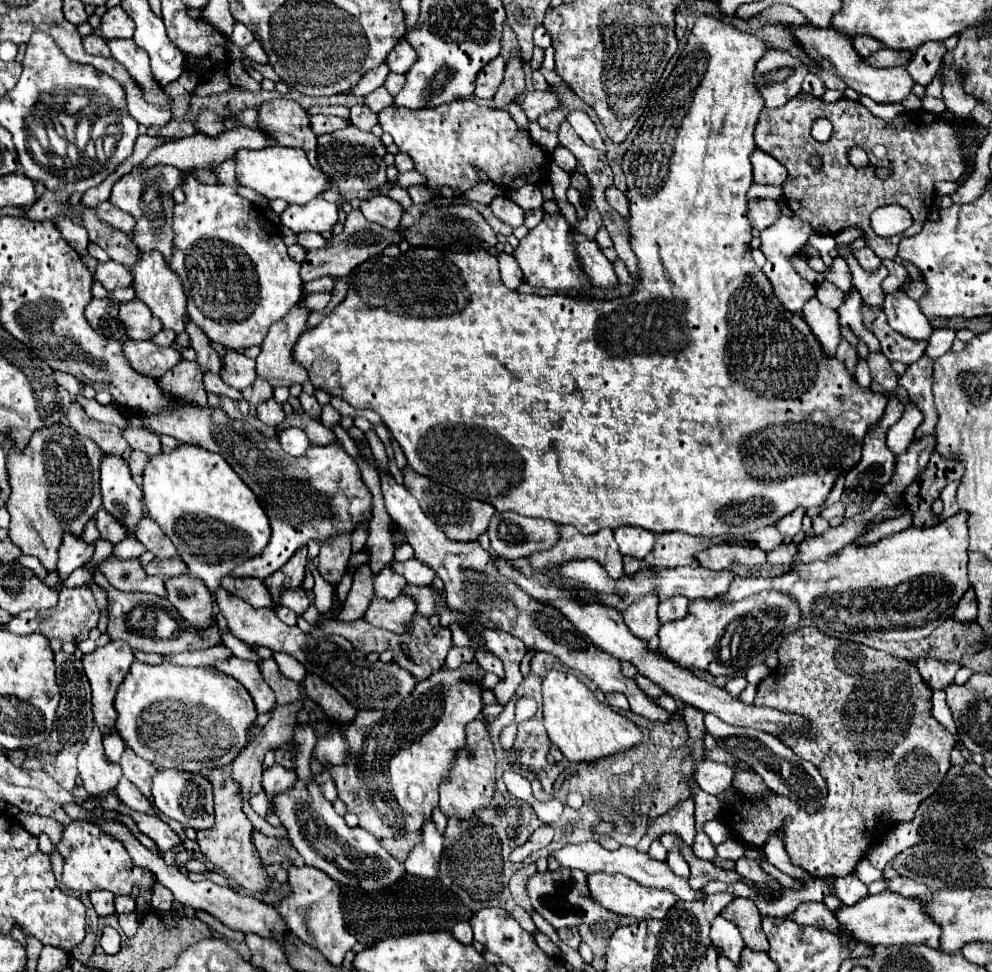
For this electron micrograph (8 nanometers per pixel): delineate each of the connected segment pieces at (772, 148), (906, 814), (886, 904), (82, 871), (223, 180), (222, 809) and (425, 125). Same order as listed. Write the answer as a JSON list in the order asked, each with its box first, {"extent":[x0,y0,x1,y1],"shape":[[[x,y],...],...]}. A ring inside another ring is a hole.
[{"extent":[755,92,967,258],"shape":[[[799,92],[799,96],[791,98],[781,108],[763,108],[755,130],[755,142],[759,150],[771,154],[787,168],[789,176],[783,184],[783,198],[795,216],[809,222],[815,232],[831,236],[857,226],[865,234],[865,244],[879,258],[895,258],[899,242],[905,236],[921,232],[933,206],[935,182],[957,182],[967,168],[959,132],[941,116],[917,110],[905,112],[899,120],[895,120],[895,124],[883,124],[883,120],[875,120],[875,116],[871,116],[871,112],[855,100],[841,98],[833,104],[825,104],[805,92]],[[818,118],[827,118],[833,124],[833,134],[827,142],[817,142],[811,136],[811,126]],[[877,144],[887,148],[887,156],[883,160],[873,156],[873,146]],[[851,146],[861,146],[869,154],[869,164],[865,168],[853,168],[847,162],[845,154]],[[811,156],[821,158],[821,166],[817,170],[809,164]],[[877,168],[891,170],[887,180],[877,176]],[[885,204],[899,204],[907,208],[913,216],[911,228],[891,238],[879,238],[873,234],[869,216],[875,208]]]},{"extent":[723,628,955,878],"shape":[[[797,628],[787,634],[777,650],[779,666],[767,676],[755,696],[755,706],[769,706],[781,712],[801,714],[813,724],[813,738],[791,738],[785,742],[801,756],[809,758],[827,780],[827,802],[821,812],[807,814],[791,800],[767,792],[759,800],[737,798],[733,806],[723,808],[725,824],[731,826],[741,842],[763,846],[767,836],[783,826],[785,818],[791,822],[785,826],[785,846],[795,864],[811,872],[815,878],[847,876],[855,870],[855,864],[867,854],[865,846],[873,846],[881,840],[879,820],[883,812],[893,812],[895,822],[911,820],[921,800],[931,796],[943,782],[951,768],[949,754],[955,746],[955,738],[931,716],[931,688],[923,684],[915,664],[903,658],[893,658],[881,650],[839,640],[827,636],[817,628]]]},{"extent":[835,892,939,948],"shape":[[[883,892],[877,896],[865,896],[853,906],[841,906],[835,910],[835,918],[839,922],[839,932],[853,938],[855,942],[863,942],[869,946],[893,946],[893,944],[927,944],[931,948],[939,948],[939,926],[933,920],[927,920],[921,910],[919,900],[903,900],[895,896],[895,892]]]},{"extent":[57,820,155,916],"shape":[[[73,820],[65,830],[63,838],[57,844],[59,854],[63,856],[63,878],[61,882],[73,892],[73,894],[91,894],[95,890],[109,890],[119,894],[131,894],[133,888],[139,888],[139,898],[135,912],[137,916],[145,916],[151,908],[151,888],[155,884],[153,872],[139,868],[133,864],[127,848],[115,840],[111,834],[103,832],[99,824],[91,820]]]},{"extent":[171,160,301,350],"shape":[[[227,160],[213,170],[217,184],[203,184],[193,172],[183,172],[185,202],[173,210],[175,228],[175,258],[171,268],[183,282],[187,296],[189,318],[215,342],[221,342],[229,350],[241,350],[259,346],[273,322],[279,322],[301,298],[299,264],[287,256],[287,246],[281,238],[281,230],[267,218],[253,202],[239,196],[235,160]]]},{"extent":[197,770,269,894],"shape":[[[211,770],[207,774],[207,780],[213,786],[213,808],[215,808],[215,828],[197,832],[197,844],[201,852],[207,856],[209,862],[213,862],[217,868],[221,868],[229,878],[235,880],[235,884],[247,888],[251,894],[261,894],[269,888],[269,876],[265,874],[265,868],[261,866],[253,844],[251,844],[251,822],[245,816],[241,808],[241,800],[237,796],[239,786],[231,780],[227,772]]]},{"extent":[379,100,549,200],"shape":[[[456,100],[449,104],[441,104],[439,108],[419,108],[419,110],[389,106],[379,112],[379,124],[381,124],[383,132],[389,132],[393,136],[397,148],[413,160],[415,170],[421,176],[425,176],[425,188],[431,192],[433,200],[441,196],[439,190],[443,186],[451,188],[453,192],[467,192],[467,190],[475,188],[481,182],[479,170],[483,170],[487,174],[487,180],[491,184],[495,184],[497,188],[505,188],[505,190],[511,190],[521,182],[525,182],[525,184],[539,182],[539,174],[533,174],[535,172],[533,158],[537,158],[537,172],[543,172],[543,176],[549,172],[549,158],[547,158],[549,154],[533,142],[529,132],[511,118],[508,110],[480,106],[472,100]],[[443,144],[453,146],[453,148],[445,150]]]}]

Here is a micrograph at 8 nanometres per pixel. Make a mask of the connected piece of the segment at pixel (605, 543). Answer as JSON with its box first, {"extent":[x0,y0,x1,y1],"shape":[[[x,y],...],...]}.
{"extent":[531,526,623,578],"shape":[[[571,526],[559,528],[561,528],[559,544],[547,552],[535,552],[535,556],[531,556],[531,564],[535,564],[535,568],[543,568],[549,574],[563,562],[593,558],[605,566],[609,576],[615,578],[623,576],[623,562],[621,562],[623,556],[613,540],[611,528],[603,528],[589,536],[577,532]]]}

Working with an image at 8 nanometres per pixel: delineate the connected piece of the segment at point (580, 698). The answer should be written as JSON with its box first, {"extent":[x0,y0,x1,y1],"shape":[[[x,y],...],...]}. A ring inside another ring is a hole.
{"extent":[543,670,643,764],"shape":[[[551,670],[543,678],[543,720],[549,740],[563,752],[571,764],[597,762],[621,752],[627,752],[643,742],[643,732],[629,718],[601,704],[593,692],[573,674]]]}

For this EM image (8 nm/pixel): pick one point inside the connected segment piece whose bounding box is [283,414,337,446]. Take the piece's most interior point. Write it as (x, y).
(319, 435)

